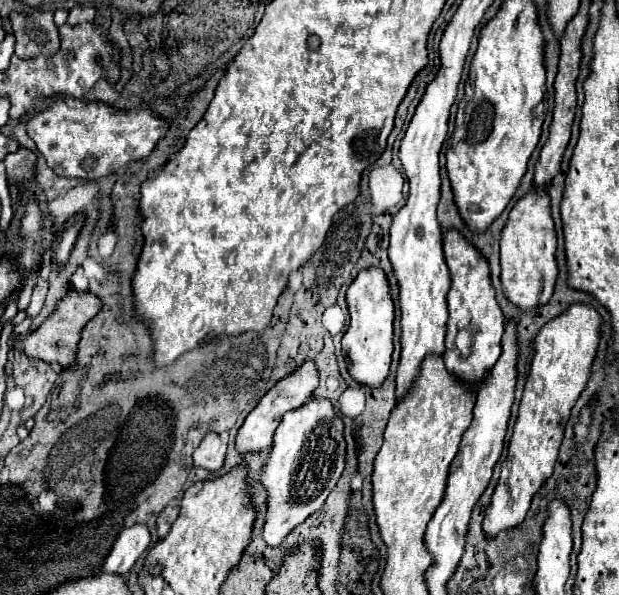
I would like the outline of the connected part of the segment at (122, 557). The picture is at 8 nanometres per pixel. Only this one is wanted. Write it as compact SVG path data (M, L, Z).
M133 525L125 529L111 547L107 559L103 561L101 573L127 575L149 543L151 543L151 535L145 525Z

